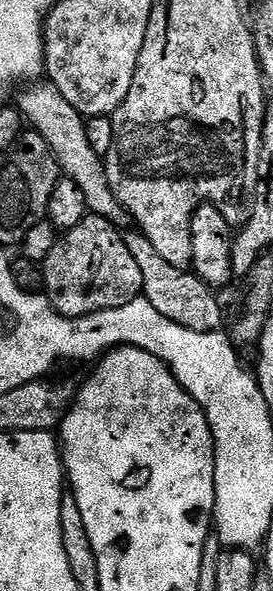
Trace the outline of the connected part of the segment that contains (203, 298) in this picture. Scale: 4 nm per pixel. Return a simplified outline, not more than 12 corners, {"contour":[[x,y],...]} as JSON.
{"contour":[[140,230],[127,250],[144,299],[187,330],[216,332],[223,304],[192,271],[171,266]]}

